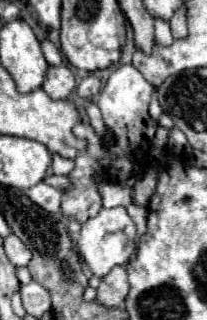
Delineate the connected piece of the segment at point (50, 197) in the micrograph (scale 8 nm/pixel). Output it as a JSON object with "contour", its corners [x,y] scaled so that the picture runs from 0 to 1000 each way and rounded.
{"contour":[[[198,566],[198,572],[179,572],[169,584],[130,591],[130,616],[140,616],[169,641],[208,647],[227,666],[275,666],[285,647],[295,647],[295,597],[275,597],[266,584],[227,578],[217,566]]]}

